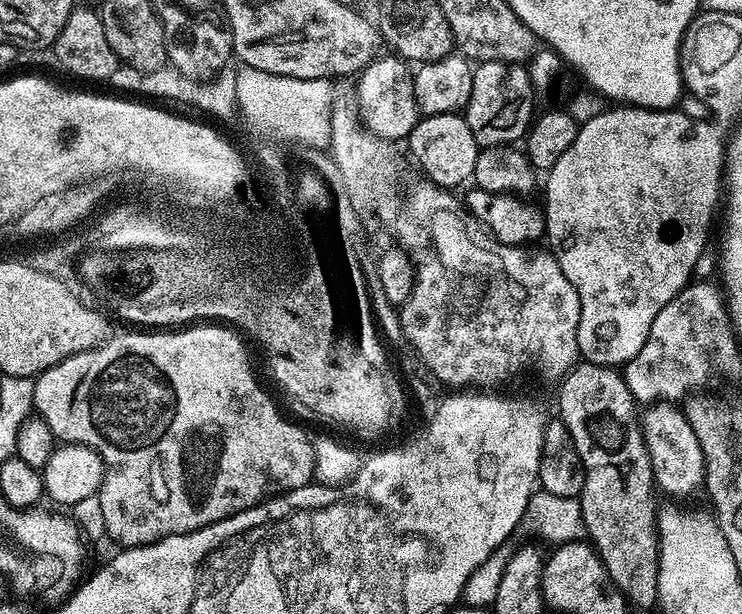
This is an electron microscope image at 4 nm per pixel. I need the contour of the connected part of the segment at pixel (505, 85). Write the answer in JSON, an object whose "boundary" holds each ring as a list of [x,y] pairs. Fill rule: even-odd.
{"boundary":[[[506,62],[477,63],[472,73],[472,89],[468,107],[462,115],[468,121],[470,134],[474,134],[481,148],[511,145],[527,133],[533,119],[531,75],[524,64]]]}

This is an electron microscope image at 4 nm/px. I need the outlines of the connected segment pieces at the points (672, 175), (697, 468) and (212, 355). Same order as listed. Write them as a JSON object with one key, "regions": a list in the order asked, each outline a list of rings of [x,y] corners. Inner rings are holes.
{"regions":[[[[612,106],[602,114],[598,114],[598,118],[590,118],[590,122],[580,125],[578,134],[574,138],[574,142],[570,142],[570,150],[566,150],[566,154],[562,154],[562,158],[558,158],[558,162],[554,162],[552,168],[547,169],[546,176],[548,181],[544,184],[544,200],[542,199],[542,207],[544,209],[544,230],[546,233],[547,247],[552,253],[552,257],[558,262],[558,266],[562,266],[562,274],[566,274],[566,278],[570,278],[570,286],[574,286],[574,290],[578,290],[578,302],[580,303],[580,321],[578,322],[578,346],[580,347],[580,355],[589,364],[603,364],[605,366],[623,366],[629,360],[634,358],[634,354],[638,354],[638,350],[642,350],[642,346],[646,346],[646,338],[650,334],[650,326],[654,322],[654,318],[658,318],[658,310],[662,310],[662,306],[666,306],[666,302],[670,302],[683,288],[688,287],[693,279],[692,271],[696,268],[696,263],[700,260],[700,255],[704,252],[704,243],[708,240],[708,227],[712,224],[712,215],[716,212],[716,203],[722,200],[722,169],[726,164],[726,140],[716,140],[716,132],[712,132],[712,128],[704,128],[707,119],[697,118],[696,116],[688,116],[685,112],[679,110],[657,110],[654,108],[638,108],[635,106]]],[[[652,402],[645,408],[648,409],[642,412],[642,431],[650,454],[655,487],[674,496],[684,496],[696,487],[699,489],[704,482],[702,446],[698,446],[698,438],[694,430],[690,430],[690,422],[683,411],[672,402]]],[[[204,322],[198,326],[188,326],[183,330],[132,330],[121,336],[109,335],[97,348],[74,354],[58,366],[47,368],[35,377],[34,412],[42,417],[46,426],[55,434],[57,441],[66,444],[81,444],[92,448],[102,458],[104,477],[100,483],[100,520],[112,540],[120,543],[121,549],[138,548],[142,544],[153,544],[171,536],[185,536],[199,528],[222,522],[242,510],[263,504],[265,500],[296,488],[305,488],[313,483],[316,471],[316,450],[313,441],[296,424],[291,424],[276,409],[276,404],[260,389],[256,376],[252,373],[252,364],[248,361],[248,352],[244,344],[235,336],[233,329],[216,322]]]]}

